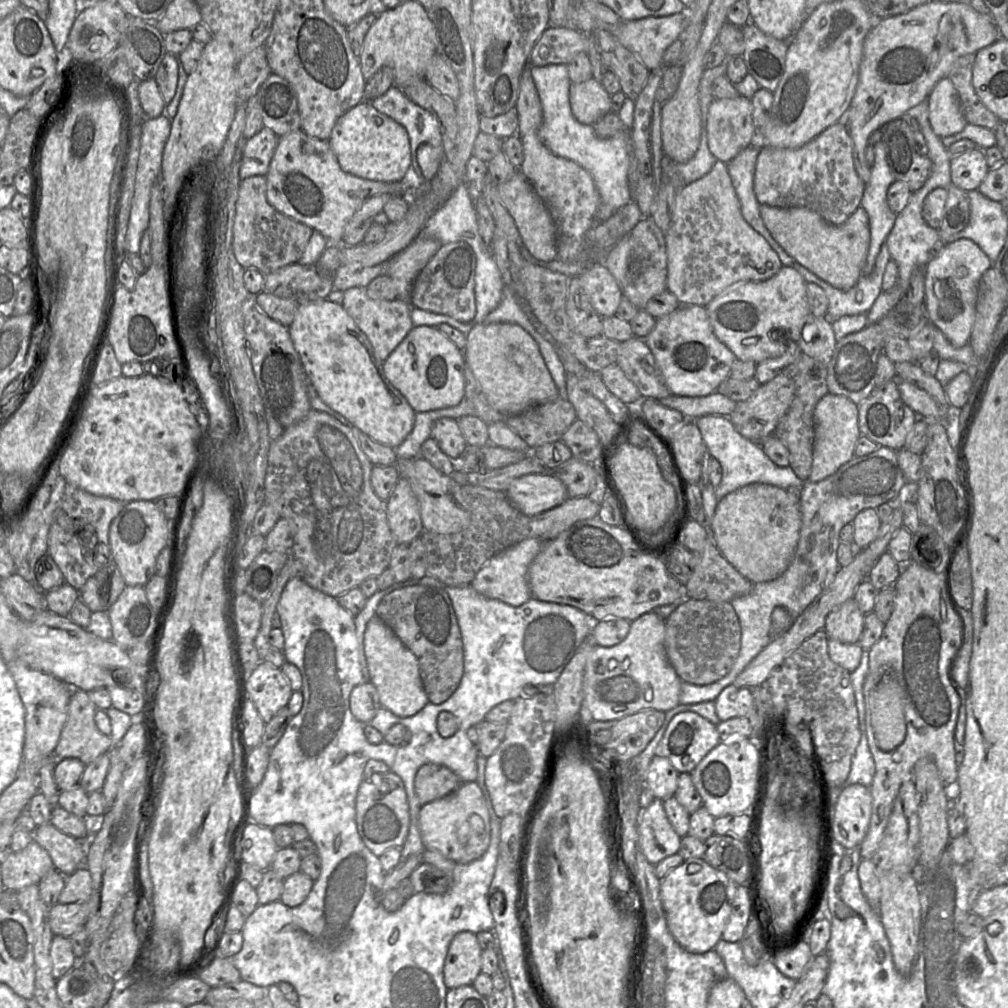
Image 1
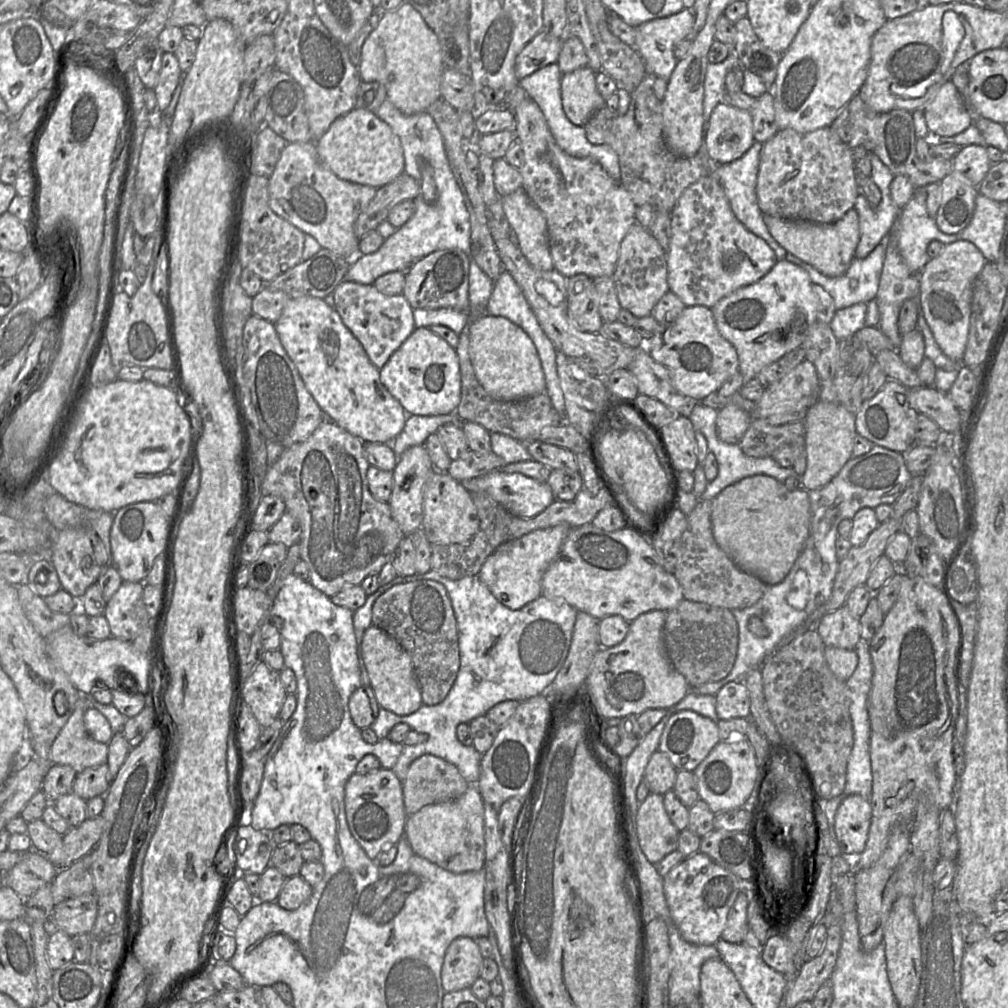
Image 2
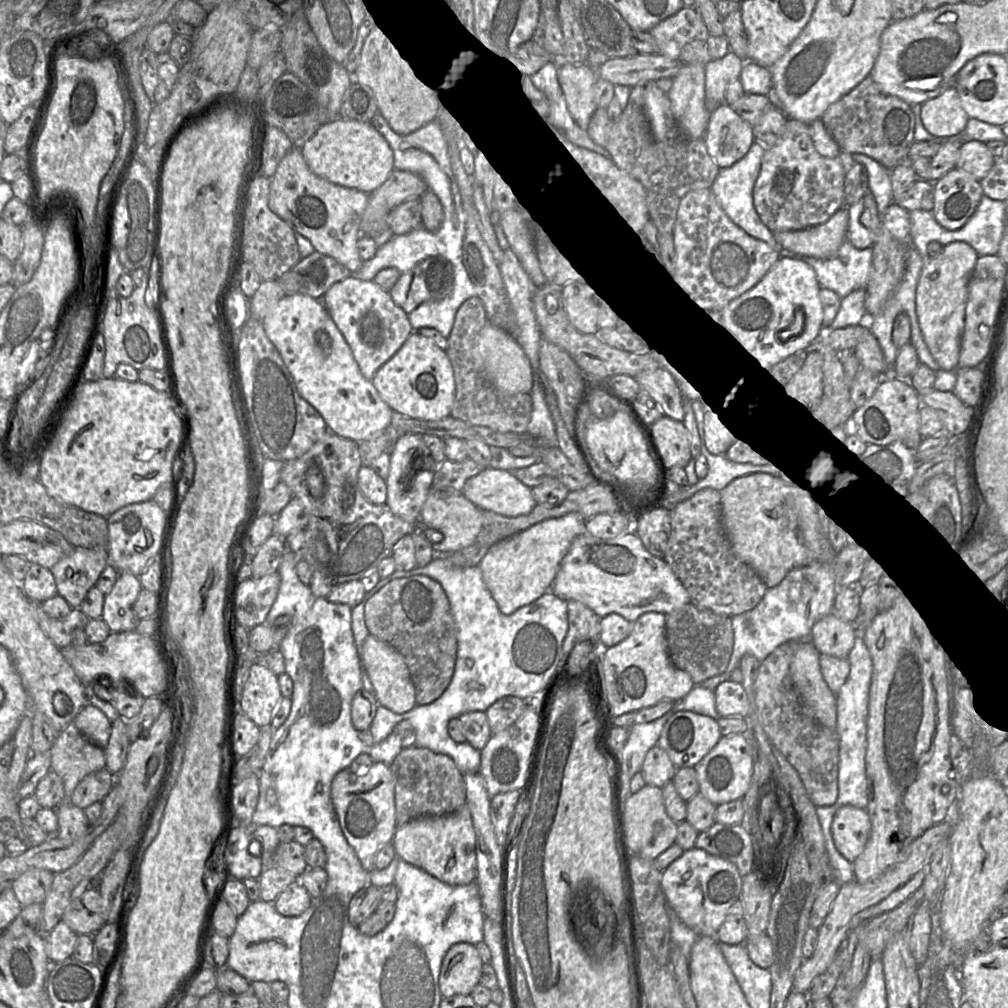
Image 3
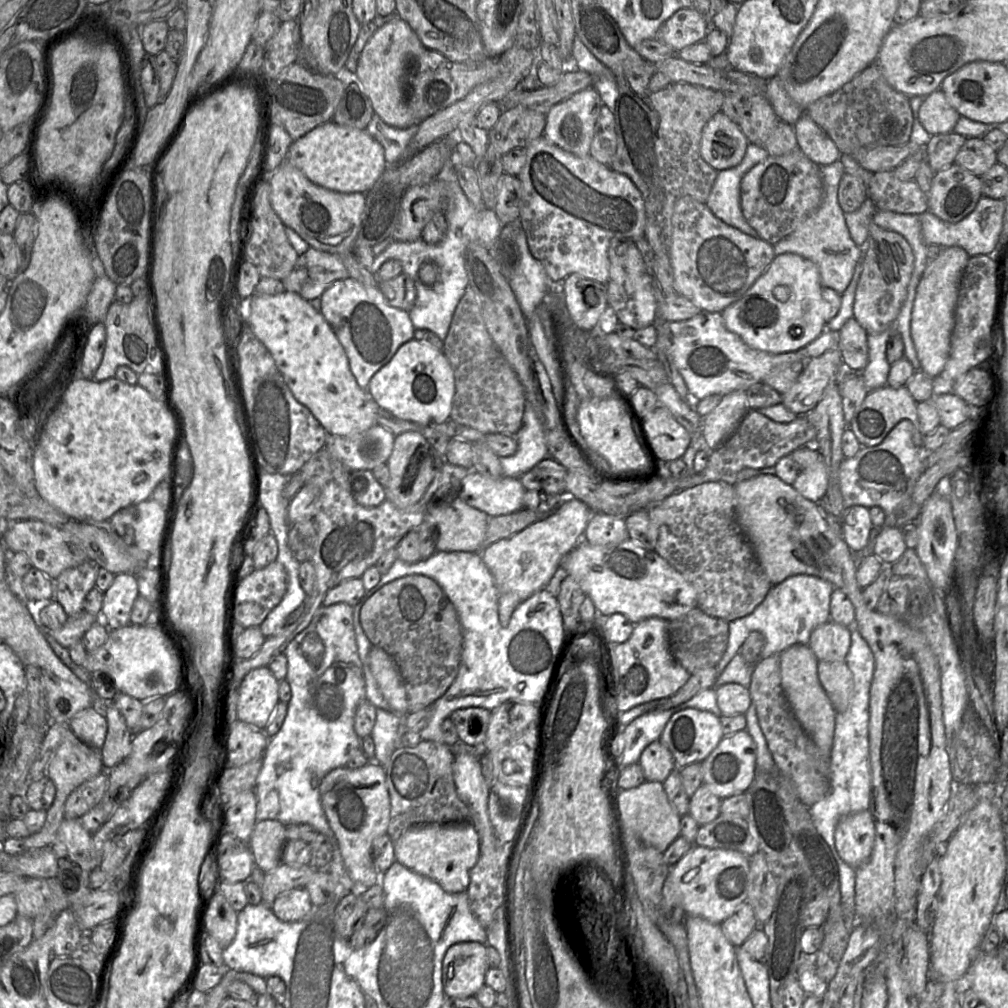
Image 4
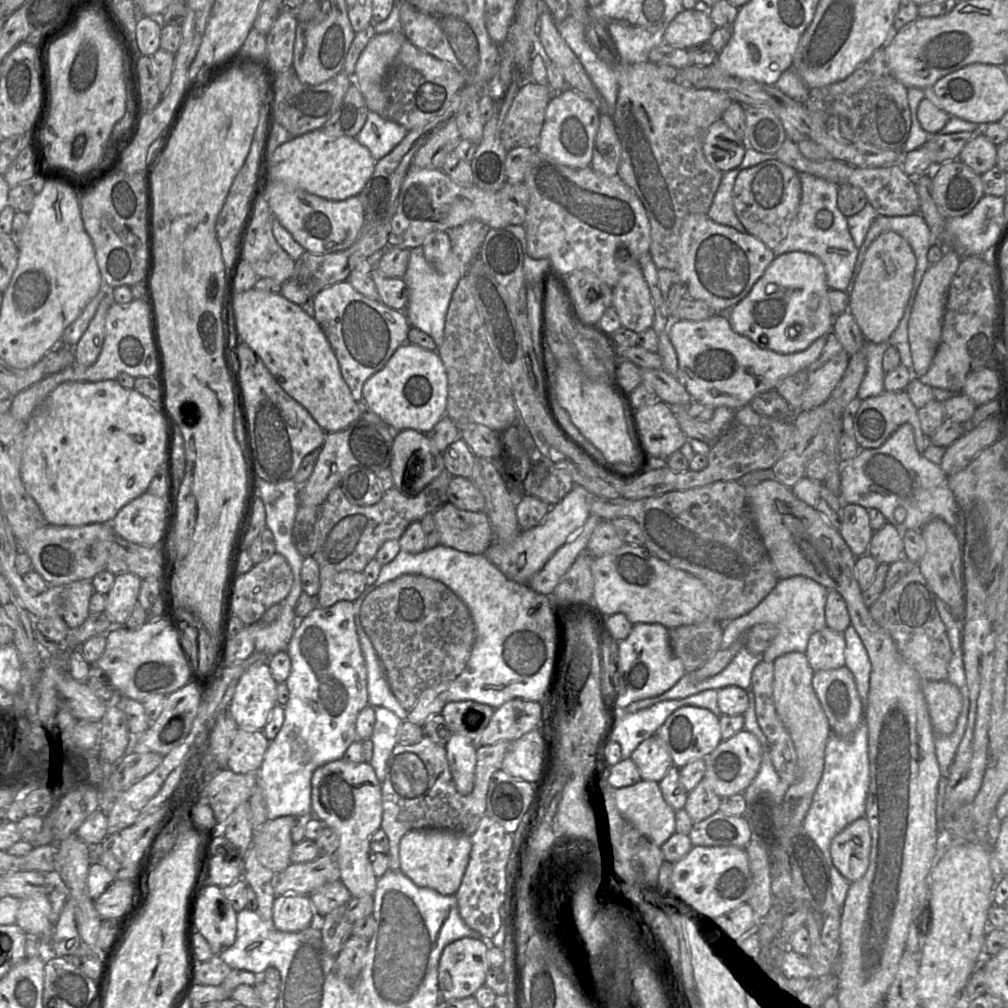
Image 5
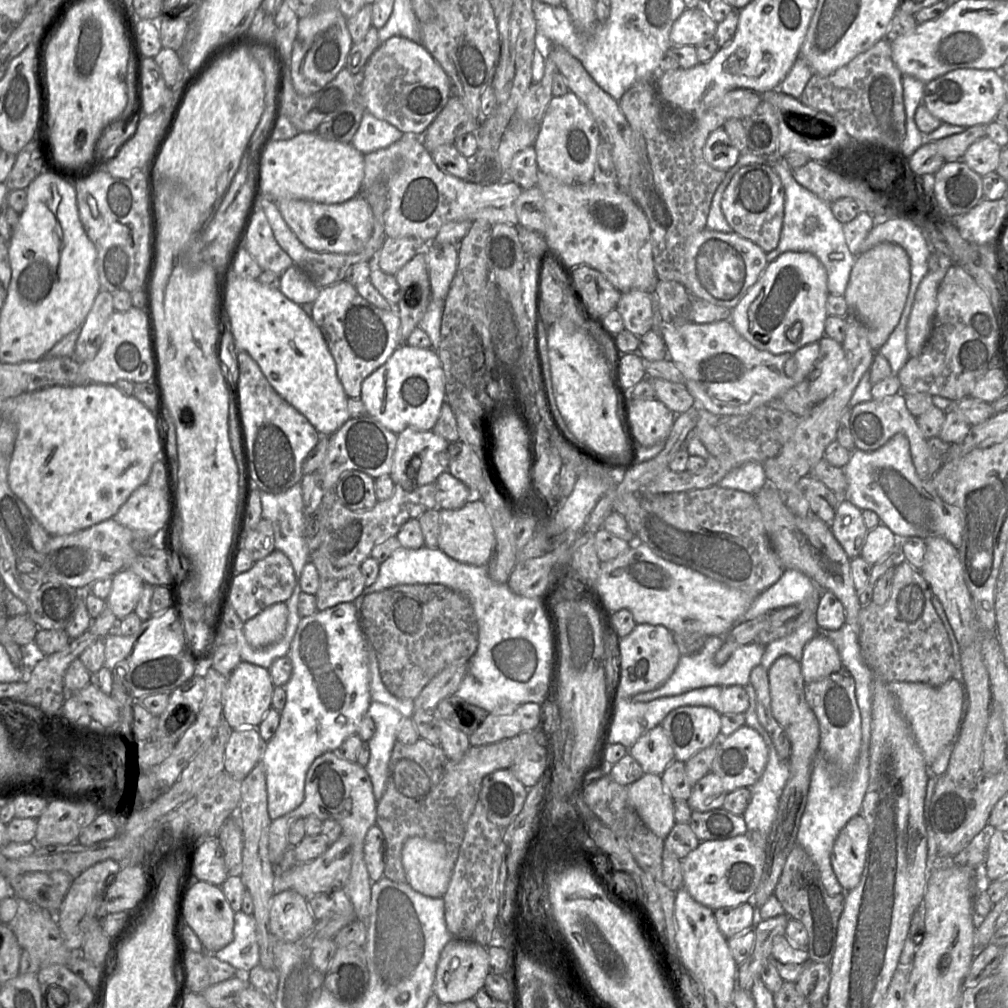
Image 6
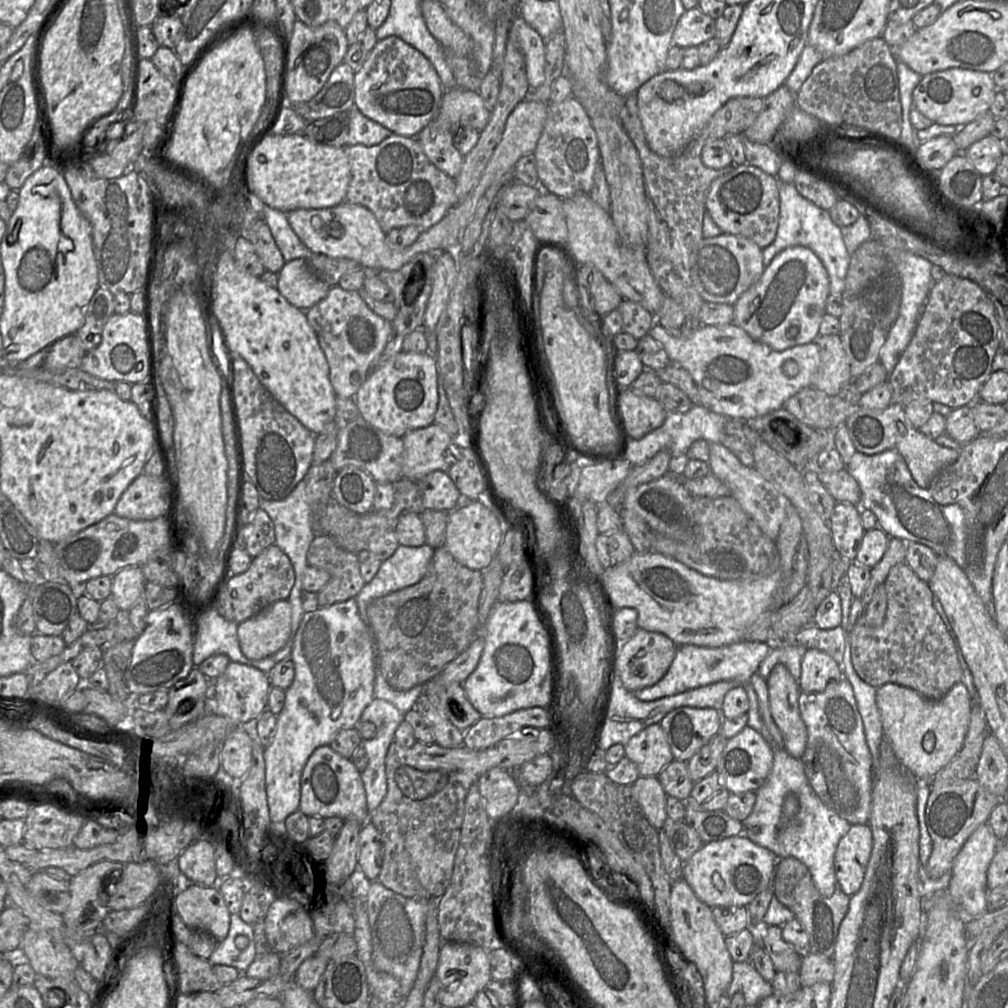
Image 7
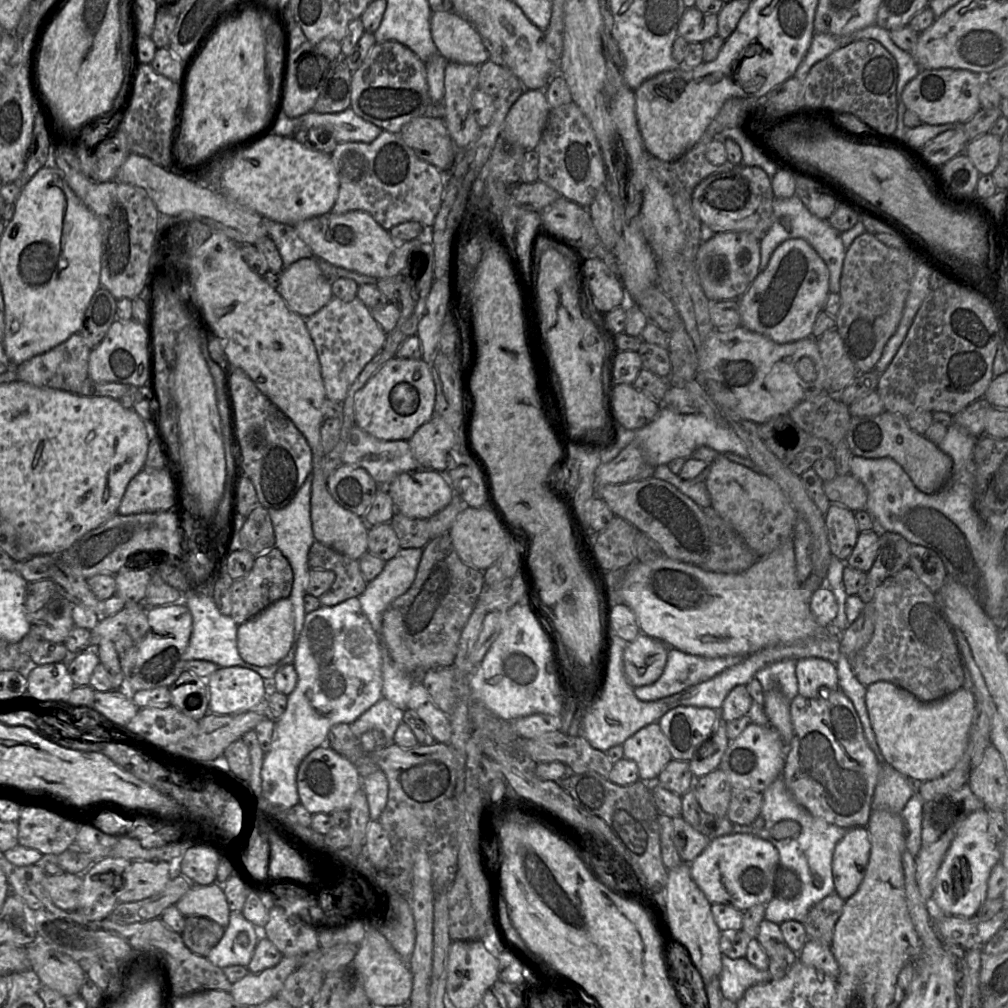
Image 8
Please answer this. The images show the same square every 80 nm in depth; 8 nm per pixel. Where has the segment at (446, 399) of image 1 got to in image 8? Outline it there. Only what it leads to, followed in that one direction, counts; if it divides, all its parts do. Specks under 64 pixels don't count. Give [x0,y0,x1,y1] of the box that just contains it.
[355,357,435,441]

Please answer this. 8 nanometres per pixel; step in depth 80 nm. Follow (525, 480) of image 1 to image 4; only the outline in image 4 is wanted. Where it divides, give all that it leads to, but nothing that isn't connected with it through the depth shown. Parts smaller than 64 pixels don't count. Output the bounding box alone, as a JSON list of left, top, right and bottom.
[458,473,525,517]

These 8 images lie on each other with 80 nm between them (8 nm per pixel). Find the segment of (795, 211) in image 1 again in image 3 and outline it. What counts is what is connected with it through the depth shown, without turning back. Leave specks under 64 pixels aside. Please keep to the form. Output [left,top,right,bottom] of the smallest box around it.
[774,207,848,259]

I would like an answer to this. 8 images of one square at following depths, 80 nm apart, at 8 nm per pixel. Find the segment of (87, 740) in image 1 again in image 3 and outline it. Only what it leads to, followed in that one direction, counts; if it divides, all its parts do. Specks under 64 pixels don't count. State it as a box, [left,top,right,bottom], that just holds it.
[50,721,106,801]

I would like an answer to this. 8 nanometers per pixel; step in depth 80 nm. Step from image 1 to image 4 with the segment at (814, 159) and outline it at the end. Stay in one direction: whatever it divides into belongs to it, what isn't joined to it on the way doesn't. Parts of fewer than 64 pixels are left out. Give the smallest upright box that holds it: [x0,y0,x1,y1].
[740,147,823,245]

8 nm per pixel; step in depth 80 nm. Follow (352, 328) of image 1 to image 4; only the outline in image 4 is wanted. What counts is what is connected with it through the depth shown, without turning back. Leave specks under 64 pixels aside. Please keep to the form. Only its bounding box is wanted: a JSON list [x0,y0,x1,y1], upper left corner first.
[242,291,379,436]

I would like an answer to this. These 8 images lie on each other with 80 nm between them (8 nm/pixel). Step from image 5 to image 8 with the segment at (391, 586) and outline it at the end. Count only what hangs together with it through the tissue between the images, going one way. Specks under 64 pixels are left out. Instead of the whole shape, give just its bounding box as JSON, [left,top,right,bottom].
[382,532,485,672]

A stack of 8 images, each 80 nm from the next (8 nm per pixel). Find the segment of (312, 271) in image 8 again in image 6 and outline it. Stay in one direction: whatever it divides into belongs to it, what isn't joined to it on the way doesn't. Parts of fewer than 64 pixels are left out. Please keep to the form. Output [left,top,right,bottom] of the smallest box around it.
[279,264,320,306]

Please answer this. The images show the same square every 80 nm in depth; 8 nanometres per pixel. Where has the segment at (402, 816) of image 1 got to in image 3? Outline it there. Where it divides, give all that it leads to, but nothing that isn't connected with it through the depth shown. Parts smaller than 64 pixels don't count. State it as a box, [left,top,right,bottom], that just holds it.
[331,763,396,872]

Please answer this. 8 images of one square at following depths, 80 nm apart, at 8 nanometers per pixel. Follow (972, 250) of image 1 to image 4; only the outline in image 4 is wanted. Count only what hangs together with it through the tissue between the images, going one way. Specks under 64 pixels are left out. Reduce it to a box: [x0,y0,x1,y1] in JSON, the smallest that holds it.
[910,246,970,378]

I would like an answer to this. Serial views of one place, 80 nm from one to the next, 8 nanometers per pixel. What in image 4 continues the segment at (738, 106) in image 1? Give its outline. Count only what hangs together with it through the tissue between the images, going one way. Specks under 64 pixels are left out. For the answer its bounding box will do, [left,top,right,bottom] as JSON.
[700,111,748,172]

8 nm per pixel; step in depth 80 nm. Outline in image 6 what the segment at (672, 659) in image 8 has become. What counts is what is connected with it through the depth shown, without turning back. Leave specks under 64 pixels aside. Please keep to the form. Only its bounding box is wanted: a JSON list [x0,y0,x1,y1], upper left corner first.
[631,637,766,702]

